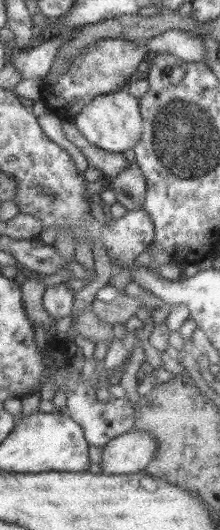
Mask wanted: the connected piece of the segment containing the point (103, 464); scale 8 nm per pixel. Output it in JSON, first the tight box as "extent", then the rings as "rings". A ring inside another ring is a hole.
{"extent":[99,430,155,475],"rings":[[[131,430],[108,440],[101,448],[99,467],[107,475],[142,472],[155,454],[155,437],[145,431]]]}

